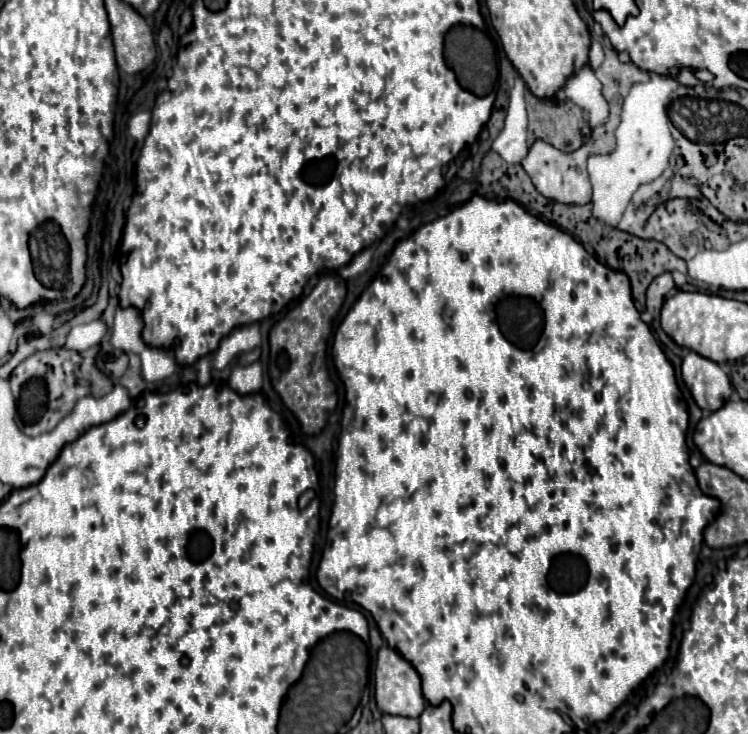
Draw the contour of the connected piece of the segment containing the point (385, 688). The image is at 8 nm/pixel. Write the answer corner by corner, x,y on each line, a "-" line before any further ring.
382,646
378,652
378,664
376,664
376,704
384,714
392,716
408,716
418,718
420,712
426,708
426,700
422,704
422,688
420,688
420,676
412,668
408,660
404,660
396,650

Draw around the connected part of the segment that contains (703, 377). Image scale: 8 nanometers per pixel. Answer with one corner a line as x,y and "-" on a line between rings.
688,352
688,356
684,358
682,378
702,410
716,412
716,408
722,408
732,396
730,378
720,368
720,364
696,352

